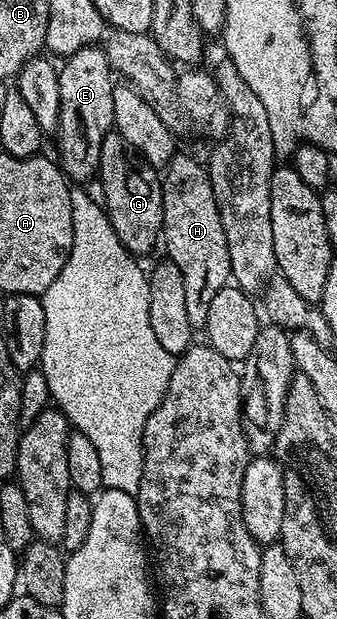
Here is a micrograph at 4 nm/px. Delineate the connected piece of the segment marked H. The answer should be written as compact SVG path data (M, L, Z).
M183 152L176 153L161 174L163 184L162 245L167 245L166 257L181 268L185 280L185 309L192 331L204 329L209 320L209 303L222 286L232 281L229 244L221 224L221 212L213 196L213 184L202 161Z

